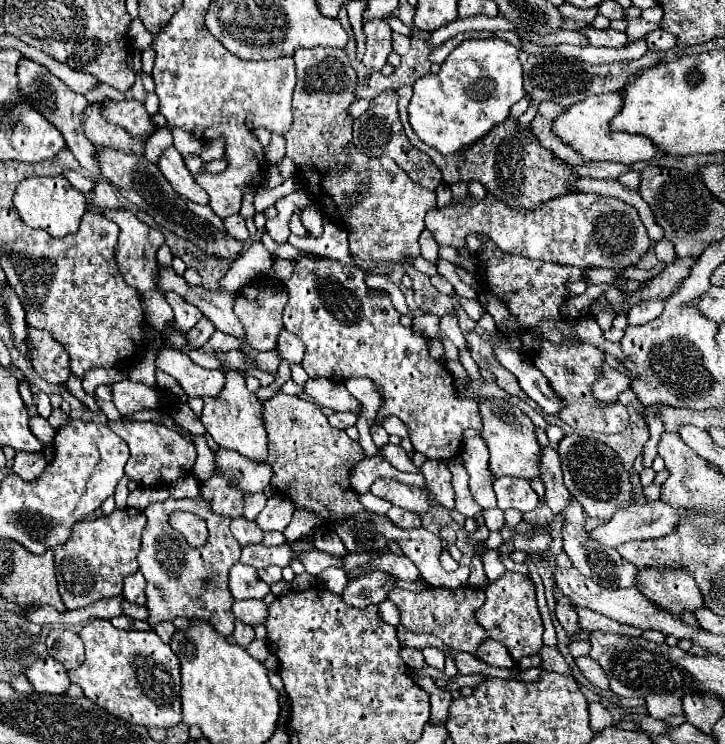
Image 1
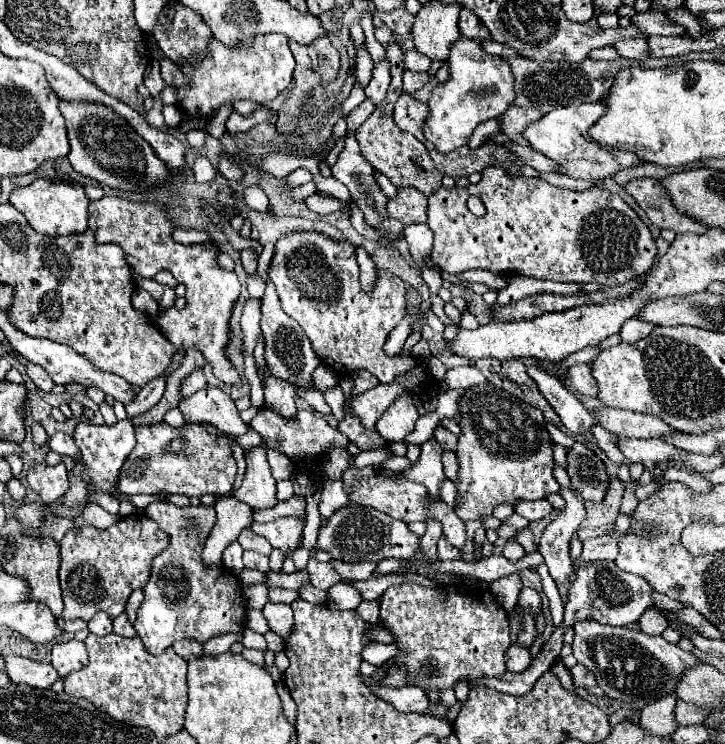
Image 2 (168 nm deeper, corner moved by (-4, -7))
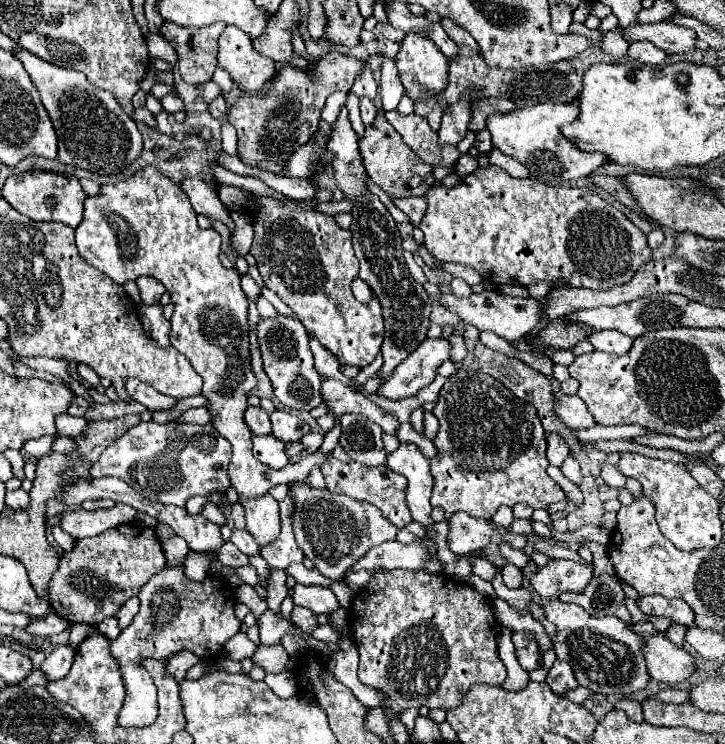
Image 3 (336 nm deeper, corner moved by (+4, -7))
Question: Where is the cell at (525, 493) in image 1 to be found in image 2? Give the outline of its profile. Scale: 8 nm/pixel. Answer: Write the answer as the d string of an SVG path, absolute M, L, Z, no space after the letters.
M522 500L518 506L516 506L516 512L524 518L528 518L530 522L536 522L544 516L548 516L552 512L552 504L548 500L534 500L534 502L528 502L528 500Z

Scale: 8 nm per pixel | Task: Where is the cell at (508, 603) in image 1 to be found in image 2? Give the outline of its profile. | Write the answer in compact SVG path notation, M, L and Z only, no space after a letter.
M526 614L522 618L522 632L518 636L518 644L522 646L532 646L532 640L536 636L536 626L534 626L534 618L530 614Z

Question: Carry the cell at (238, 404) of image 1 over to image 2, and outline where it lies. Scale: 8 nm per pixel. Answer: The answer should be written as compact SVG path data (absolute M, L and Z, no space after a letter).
M264 446L246 452L246 476L234 496L252 508L274 508L278 504L276 480L270 474Z

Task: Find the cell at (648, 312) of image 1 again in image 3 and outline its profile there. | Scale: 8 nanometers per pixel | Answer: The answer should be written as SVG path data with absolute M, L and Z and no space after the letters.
M604 330L604 332L594 332L590 338L590 344L596 348L596 350L602 350L602 352L610 352L610 354L616 354L616 356L622 356L626 354L630 348L632 348L632 338L618 332L618 330Z

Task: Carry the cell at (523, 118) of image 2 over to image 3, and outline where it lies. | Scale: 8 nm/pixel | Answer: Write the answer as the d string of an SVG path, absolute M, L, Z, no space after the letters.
M480 98L472 106L472 120L468 124L468 130L480 132L486 128L486 120L492 114L508 114L516 106L510 100L496 100L496 98Z

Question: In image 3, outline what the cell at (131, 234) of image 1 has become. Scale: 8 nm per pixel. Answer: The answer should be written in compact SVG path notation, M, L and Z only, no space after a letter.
M150 304L139 309L139 320L144 326L144 332L152 336L160 346L170 346L168 332L170 332L170 322L162 314L160 304Z

